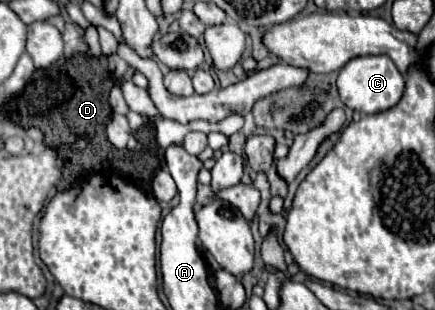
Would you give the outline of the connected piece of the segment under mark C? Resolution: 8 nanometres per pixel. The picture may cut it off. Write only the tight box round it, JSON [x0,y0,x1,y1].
[337,55,405,115]

